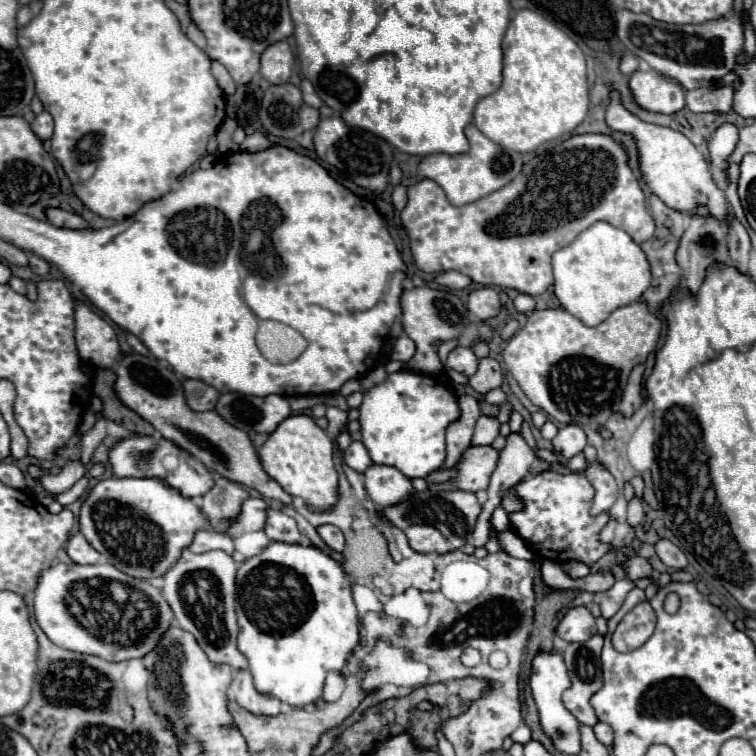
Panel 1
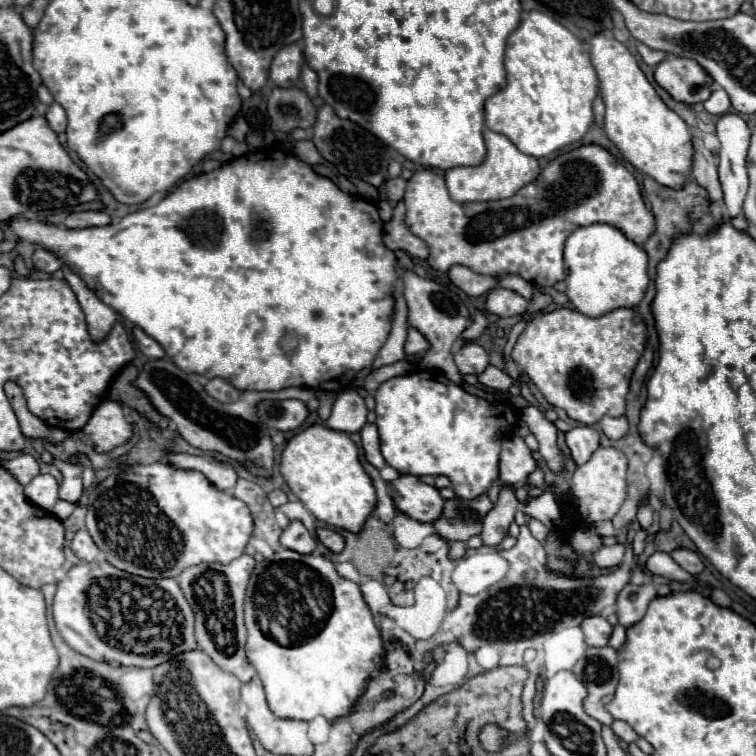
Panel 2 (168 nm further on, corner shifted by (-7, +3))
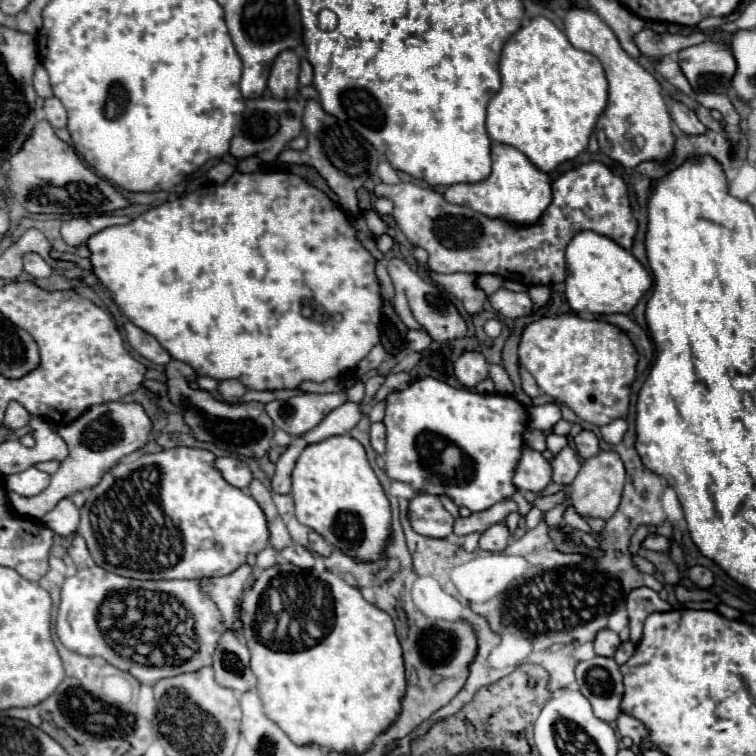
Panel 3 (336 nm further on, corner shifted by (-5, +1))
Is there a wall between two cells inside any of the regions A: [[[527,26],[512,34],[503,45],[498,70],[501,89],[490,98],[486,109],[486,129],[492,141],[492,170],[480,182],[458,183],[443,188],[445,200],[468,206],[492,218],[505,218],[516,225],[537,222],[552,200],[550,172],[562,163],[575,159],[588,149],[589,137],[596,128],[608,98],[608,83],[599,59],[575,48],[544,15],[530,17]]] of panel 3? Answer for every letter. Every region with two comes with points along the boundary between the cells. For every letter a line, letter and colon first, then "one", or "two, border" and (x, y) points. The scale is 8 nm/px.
A: two, border (492, 143), (500, 142), (516, 147), (540, 169), (549, 173)

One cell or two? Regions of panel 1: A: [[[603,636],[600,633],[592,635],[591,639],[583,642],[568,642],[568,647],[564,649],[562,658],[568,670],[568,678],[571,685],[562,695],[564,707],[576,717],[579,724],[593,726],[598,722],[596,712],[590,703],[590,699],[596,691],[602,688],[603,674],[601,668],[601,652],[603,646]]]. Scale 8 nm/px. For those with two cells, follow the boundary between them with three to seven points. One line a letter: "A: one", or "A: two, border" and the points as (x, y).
A: one

